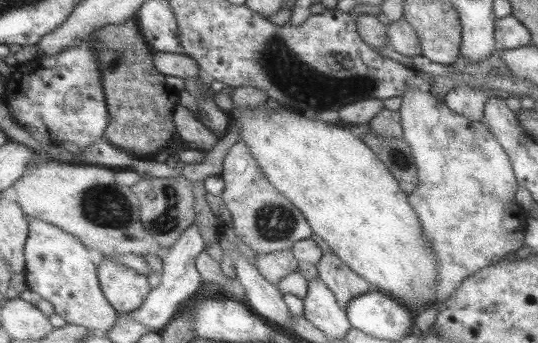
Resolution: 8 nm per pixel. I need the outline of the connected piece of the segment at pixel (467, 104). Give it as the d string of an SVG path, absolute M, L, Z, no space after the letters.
M454 86L443 95L442 102L455 114L463 115L470 121L480 121L488 95L490 93L486 93L484 89L473 90L468 86Z

